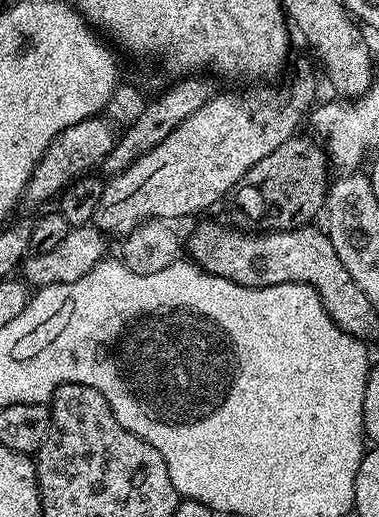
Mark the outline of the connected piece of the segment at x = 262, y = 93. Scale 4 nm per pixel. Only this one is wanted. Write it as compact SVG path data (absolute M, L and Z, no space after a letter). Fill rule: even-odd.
M301 75L294 81L290 87L273 87L277 85L257 85L254 91L245 91L242 95L221 95L214 94L213 98L208 99L203 105L203 109L195 109L195 113L191 113L191 117L187 117L187 121L183 121L176 129L167 137L163 137L163 141L159 141L159 145L155 145L155 149L151 149L147 153L140 155L136 161L121 175L114 175L102 186L101 196L99 197L99 205L93 214L93 223L98 231L106 237L124 237L137 226L138 223L144 223L146 219L164 219L166 221L178 221L184 215L193 215L196 211L205 211L208 207L213 207L221 198L228 196L236 187L237 183L247 173L247 169L251 169L251 165L259 165L259 161L263 161L263 157L267 157L267 153L275 153L275 149L279 149L279 145L283 145L283 141L294 138L298 134L297 126L301 122L306 122L307 116L312 112L315 106L313 98L317 95L317 83L309 75Z

